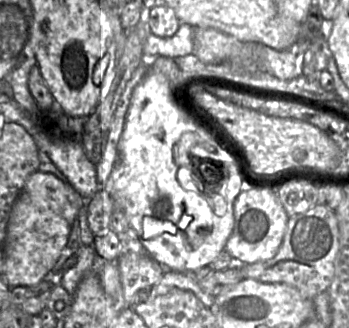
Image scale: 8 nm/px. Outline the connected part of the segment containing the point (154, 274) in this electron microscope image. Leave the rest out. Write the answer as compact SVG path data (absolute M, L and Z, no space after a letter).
M131 226L117 236L119 254L116 264L120 272L125 305L132 307L135 305L136 293L157 284L163 276L164 268L147 252Z

